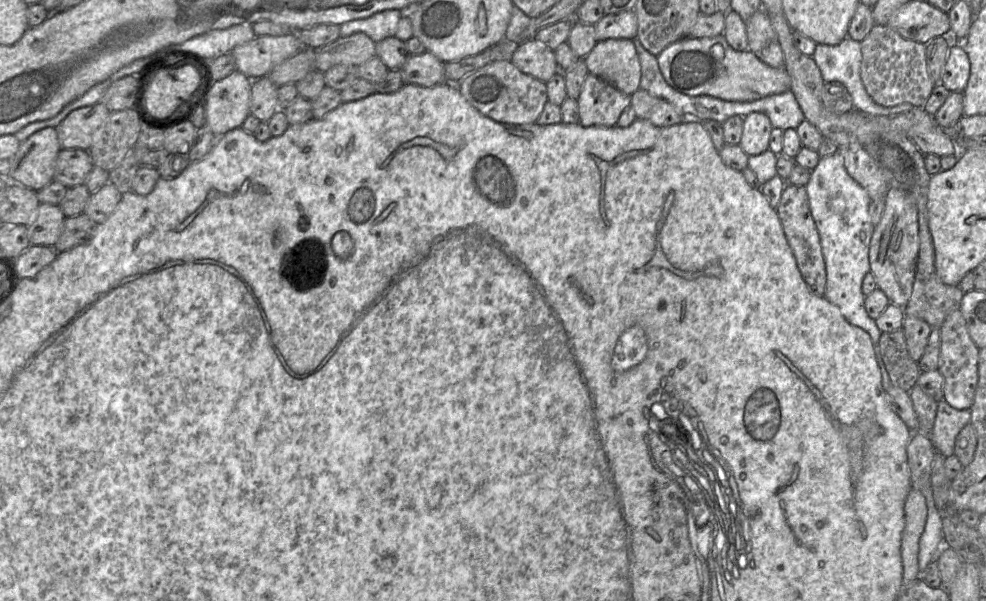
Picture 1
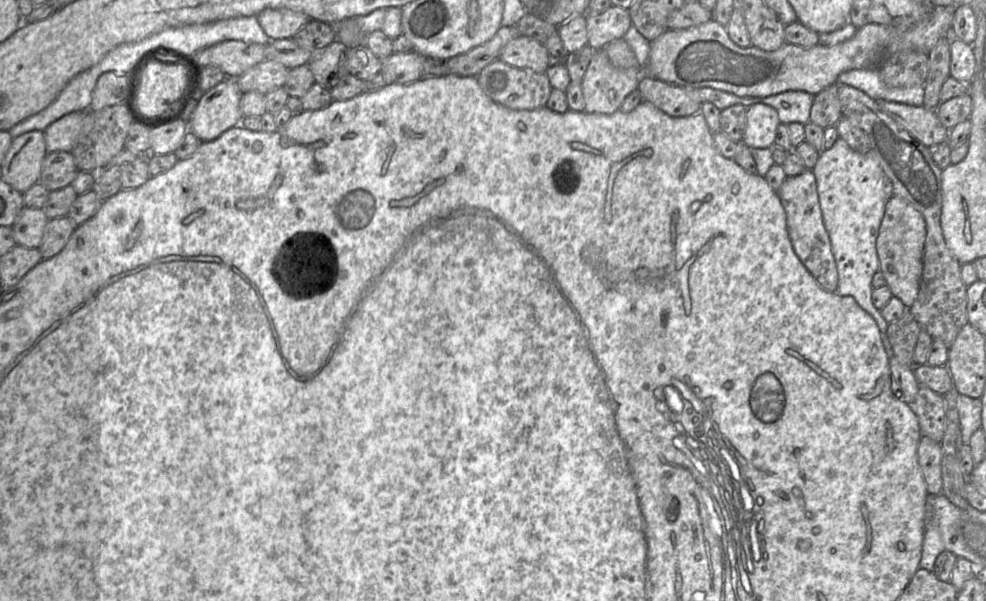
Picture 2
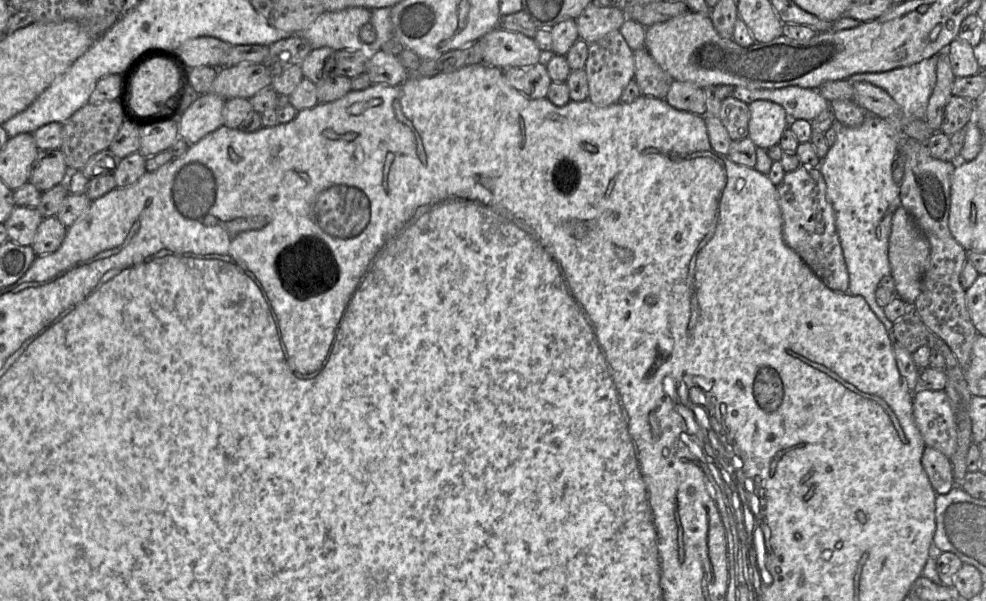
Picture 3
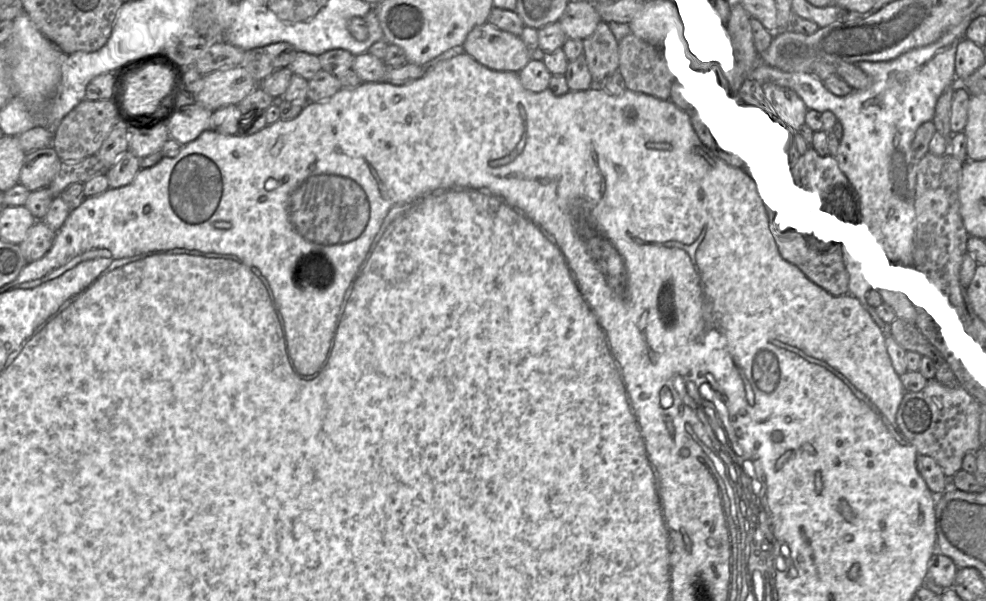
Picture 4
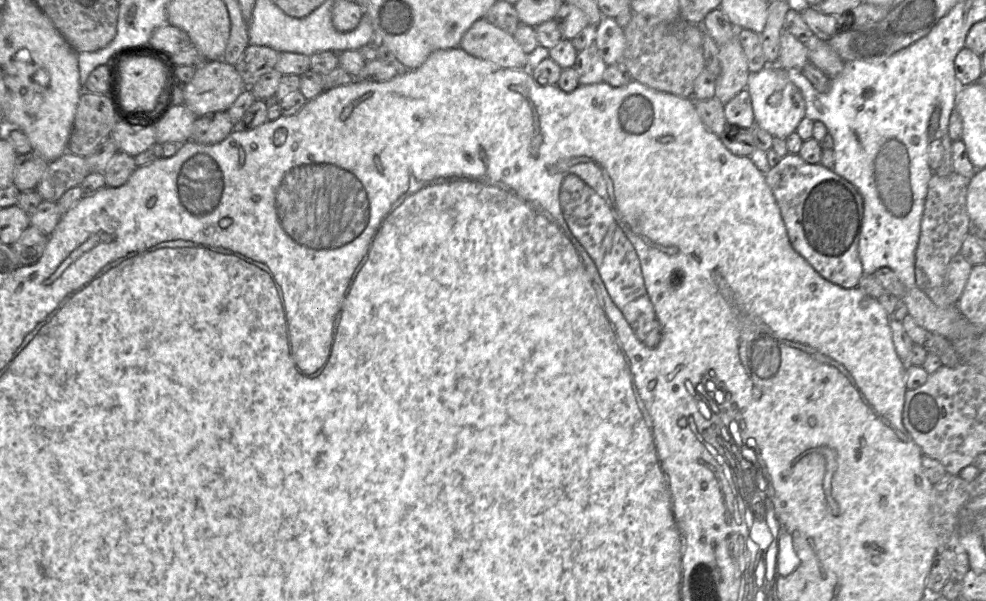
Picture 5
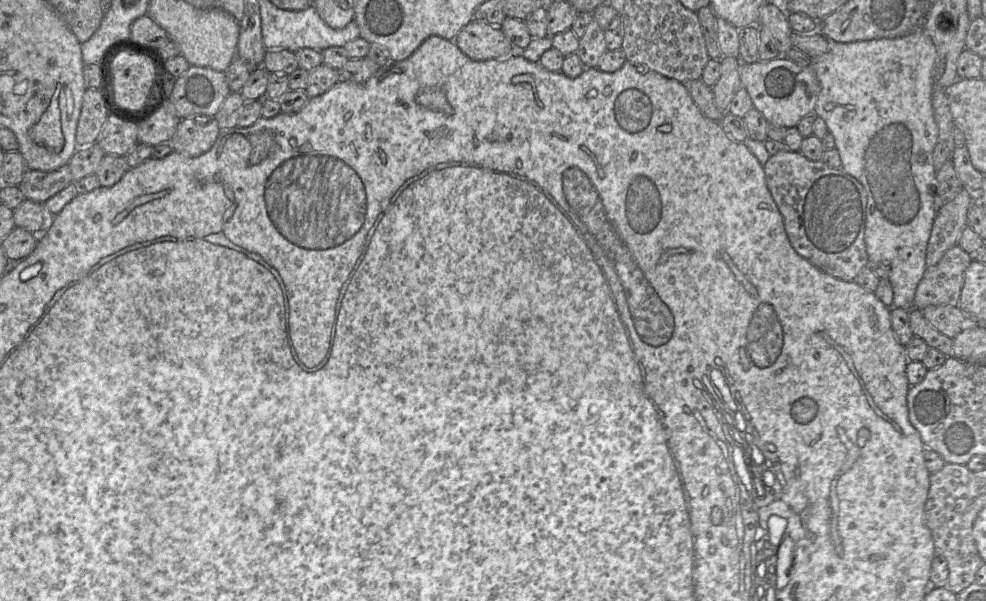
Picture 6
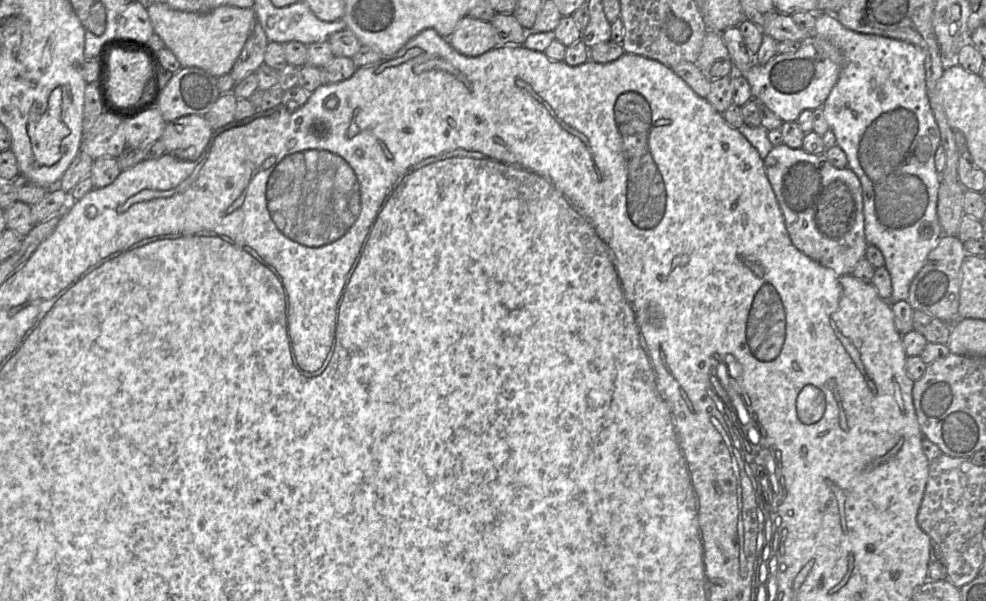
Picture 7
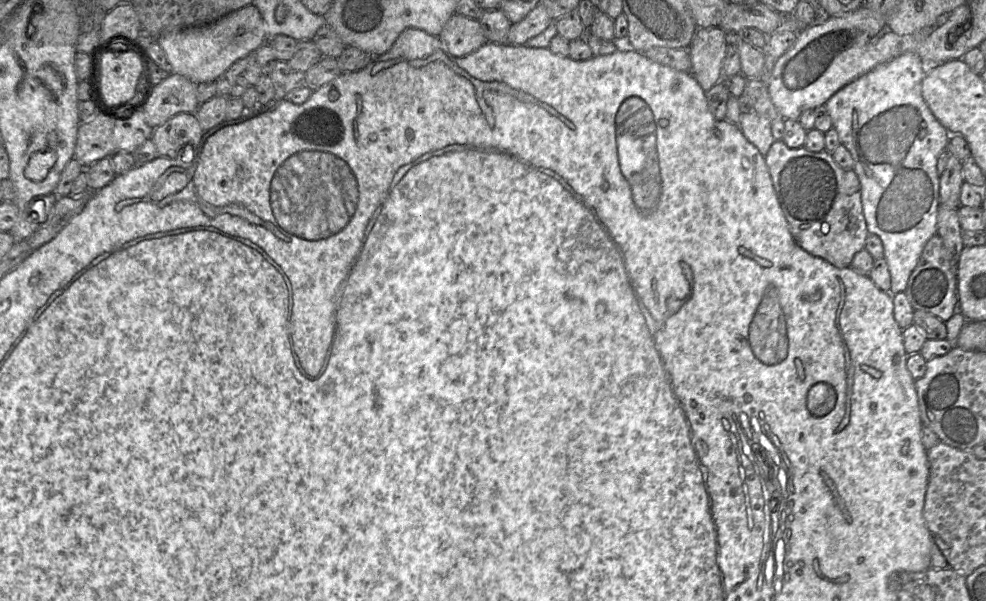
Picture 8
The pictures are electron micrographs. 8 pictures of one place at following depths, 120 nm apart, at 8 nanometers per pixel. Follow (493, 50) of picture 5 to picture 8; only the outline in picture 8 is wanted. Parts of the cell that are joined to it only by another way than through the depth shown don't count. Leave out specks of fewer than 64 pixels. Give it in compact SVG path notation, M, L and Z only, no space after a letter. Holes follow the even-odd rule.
M458 13L446 22L439 38L448 53L455 57L466 56L488 42L478 19Z

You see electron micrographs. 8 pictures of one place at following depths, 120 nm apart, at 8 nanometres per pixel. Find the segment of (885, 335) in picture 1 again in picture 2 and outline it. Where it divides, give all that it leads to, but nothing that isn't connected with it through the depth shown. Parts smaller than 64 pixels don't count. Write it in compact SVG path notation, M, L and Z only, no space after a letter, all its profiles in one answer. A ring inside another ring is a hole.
M909 309L900 320L888 326L886 334L893 355L906 367L914 367L914 349L921 330Z

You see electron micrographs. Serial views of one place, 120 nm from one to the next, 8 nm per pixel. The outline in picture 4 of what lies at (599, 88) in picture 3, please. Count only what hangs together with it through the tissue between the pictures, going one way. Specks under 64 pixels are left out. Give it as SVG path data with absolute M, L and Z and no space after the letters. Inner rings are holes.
M600 22L593 35L584 40L583 54L595 86L603 86L620 67L619 41L609 23Z

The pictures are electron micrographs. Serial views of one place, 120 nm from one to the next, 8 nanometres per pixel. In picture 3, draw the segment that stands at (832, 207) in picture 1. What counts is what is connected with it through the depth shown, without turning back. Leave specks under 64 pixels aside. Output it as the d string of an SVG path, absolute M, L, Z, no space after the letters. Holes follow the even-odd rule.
M868 113L858 127L846 127L836 120L831 127L836 132L836 139L821 160L819 169L835 213L836 228L849 273L848 293L862 296L891 334L893 323L877 304L875 290L881 278L891 272L888 259L891 222L895 210L901 206L899 184L893 180L892 166L905 137L900 120L887 120Z

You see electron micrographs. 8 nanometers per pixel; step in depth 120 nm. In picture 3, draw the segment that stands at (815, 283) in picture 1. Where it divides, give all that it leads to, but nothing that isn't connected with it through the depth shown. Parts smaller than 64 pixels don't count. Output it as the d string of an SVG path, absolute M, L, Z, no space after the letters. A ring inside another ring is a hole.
M801 165L792 172L786 172L777 185L779 205L782 212L782 231L786 245L795 252L815 275L831 290L848 292L849 273L840 244L834 209L826 194L826 183L819 167Z

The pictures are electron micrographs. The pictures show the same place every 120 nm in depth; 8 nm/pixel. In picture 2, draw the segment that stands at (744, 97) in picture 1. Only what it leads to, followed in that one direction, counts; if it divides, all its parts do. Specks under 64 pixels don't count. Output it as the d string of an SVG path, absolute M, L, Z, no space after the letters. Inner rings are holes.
M929 7L928 17L923 18L907 30L899 30L891 25L867 23L858 28L849 39L834 46L816 44L810 48L785 42L775 51L764 51L750 46L742 48L728 36L726 28L712 18L711 20L687 29L669 29L650 42L648 63L643 74L655 79L678 85L686 89L712 88L725 91L739 97L768 97L786 91L803 91L813 96L836 83L838 76L849 70L877 69L884 58L892 52L917 50L924 53L935 46L937 41L951 35L951 24L957 7Z

